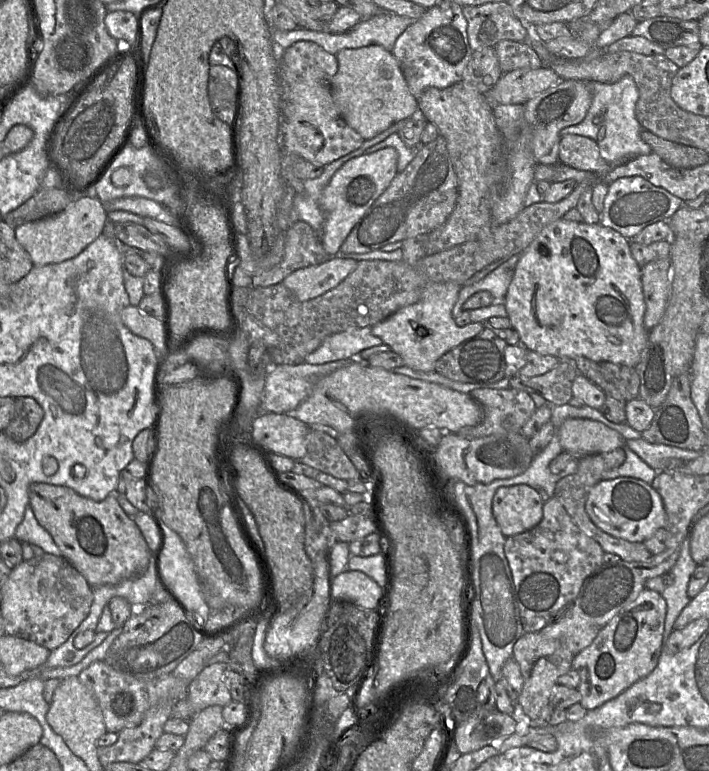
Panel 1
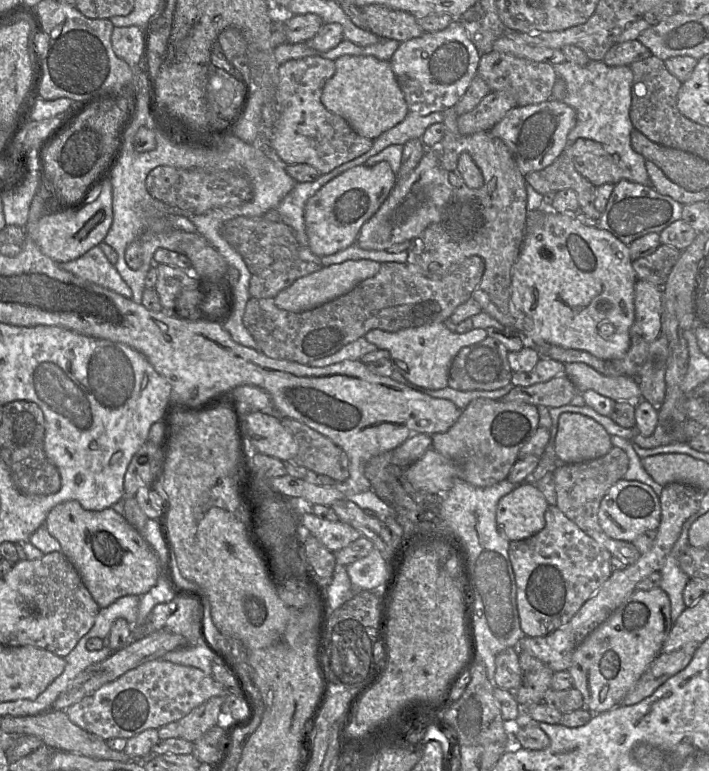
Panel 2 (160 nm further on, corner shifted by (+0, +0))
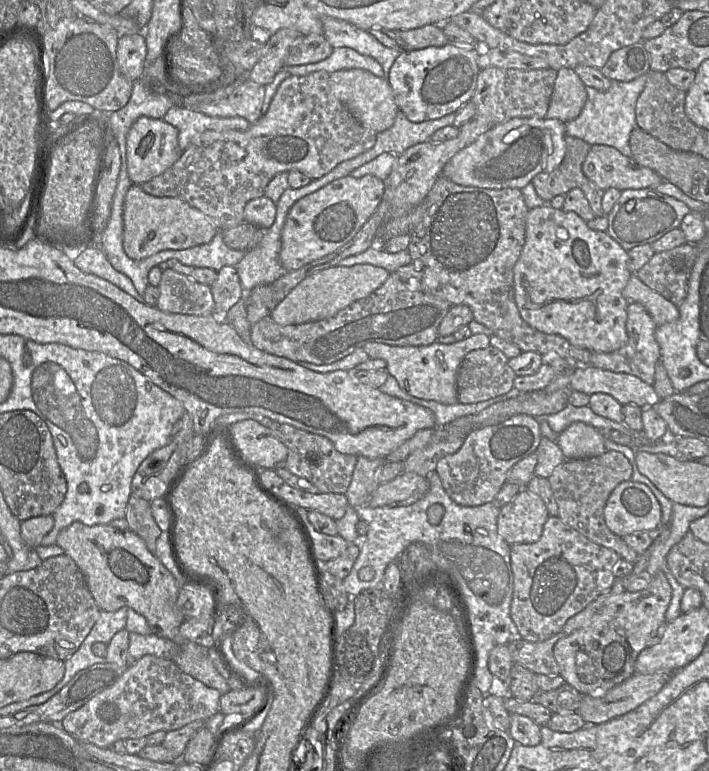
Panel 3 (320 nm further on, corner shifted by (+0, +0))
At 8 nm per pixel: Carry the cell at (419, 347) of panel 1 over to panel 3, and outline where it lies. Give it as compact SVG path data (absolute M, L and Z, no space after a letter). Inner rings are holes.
M472 334L469 338L456 341L452 344L440 343L438 340L426 346L392 346L384 343L369 342L363 349L371 359L384 359L387 362L386 370L392 375L399 386L411 396L419 399L437 401L442 404L452 405L458 403L457 371L467 353L472 350L483 349L490 345L490 339L485 334Z

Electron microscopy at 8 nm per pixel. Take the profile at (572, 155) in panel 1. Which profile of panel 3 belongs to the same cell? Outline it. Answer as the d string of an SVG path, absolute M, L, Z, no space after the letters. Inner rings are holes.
M601 144L591 145L582 171L598 188L653 189L664 179L652 169L641 166L617 149Z

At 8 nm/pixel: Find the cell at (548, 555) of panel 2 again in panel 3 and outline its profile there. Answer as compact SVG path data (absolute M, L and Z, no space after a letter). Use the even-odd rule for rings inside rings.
M549 515L538 541L511 544L513 596L510 614L522 639L542 642L558 633L569 618L614 585L613 568L619 559L615 551L594 543L558 516Z

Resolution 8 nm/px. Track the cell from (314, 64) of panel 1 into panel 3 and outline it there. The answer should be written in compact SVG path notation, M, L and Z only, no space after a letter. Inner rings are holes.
M326 71L312 72L305 76L291 75L287 77L279 85L266 114L262 115L254 124L250 124L250 127L247 130L207 131L203 133L200 137L191 142L187 149L182 152L180 158L170 168L161 175L142 184L141 188L144 192L154 197L172 197L187 202L189 205L202 212L218 230L225 230L241 224L244 221L245 205L251 200L262 197L268 183L276 174L298 170L312 180L317 180L332 171L341 162L355 158L370 150L375 145L377 133L364 127L348 108L335 98L330 91L328 81L329 73Z

